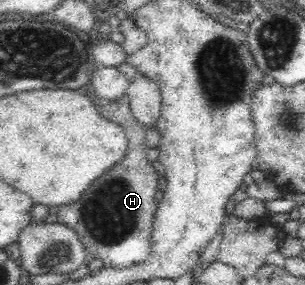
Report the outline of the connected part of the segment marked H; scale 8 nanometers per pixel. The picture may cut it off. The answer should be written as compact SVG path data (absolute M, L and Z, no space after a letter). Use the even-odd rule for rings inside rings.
M127 92L124 93L124 95L112 99L110 102L103 103L102 107L99 109L101 112L101 115L104 115L104 118L115 122L117 125L119 124L120 127L122 127L122 130L125 131L126 137L127 137L127 152L125 153L125 156L117 163L112 165L110 169L104 174L100 176L100 179L97 179L86 189L84 192L84 195L76 201L76 203L73 204L66 204L64 207L60 207L60 209L54 209L53 211L58 211L58 217L57 222L61 223L62 225L68 226L70 229L73 229L77 236L79 237L79 240L82 242L82 245L84 246L84 251L86 252L86 255L91 255L93 259L98 259L103 263L104 268L116 268L116 269L124 269L128 268L130 266L136 265L138 262L144 261L149 256L150 251L150 245L152 243L151 241L151 233L153 230L153 223L155 220L156 215L156 201L154 201L154 195L156 195L156 192L161 189L161 186L159 184L160 179L156 174L156 170L154 170L154 164L148 161L146 158L146 152L148 150L148 147L146 146L146 135L145 135L145 128L133 117L133 113L131 112L130 107L130 100L129 95Z

